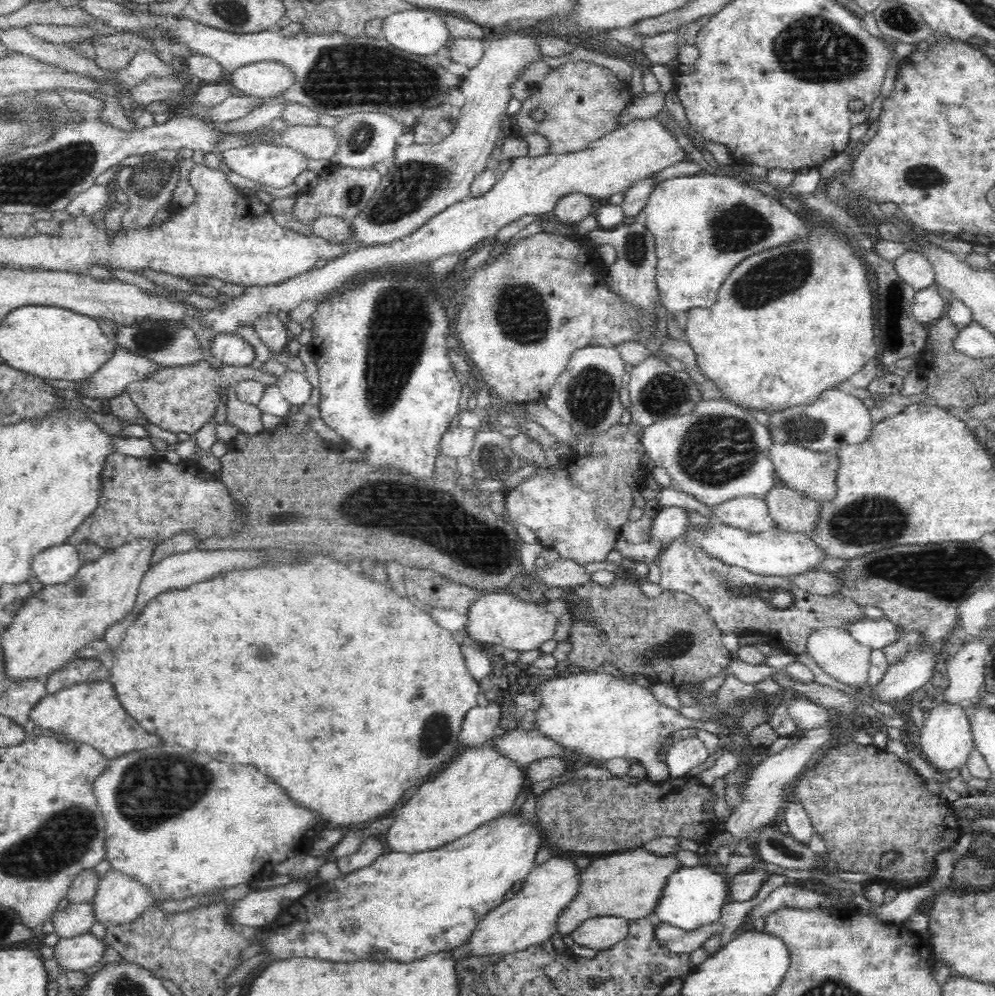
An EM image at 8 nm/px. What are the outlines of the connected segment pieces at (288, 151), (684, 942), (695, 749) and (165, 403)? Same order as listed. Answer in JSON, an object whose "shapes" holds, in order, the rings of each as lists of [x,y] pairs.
{"shapes":[[[[256,143],[250,146],[242,146],[223,152],[223,160],[226,162],[230,170],[238,174],[250,178],[263,185],[272,186],[274,188],[284,188],[294,183],[294,178],[304,170],[307,170],[309,158],[300,154],[293,148],[287,146],[276,146],[269,143]]],[[[720,919],[713,925],[707,925],[697,930],[683,930],[670,924],[652,923],[652,931],[656,941],[677,954],[694,952],[697,948],[703,946],[714,934],[720,935],[724,926]]],[[[688,736],[685,739],[666,746],[666,760],[669,775],[671,778],[685,778],[689,776],[690,770],[704,764],[708,760],[708,750],[704,743],[695,736]]],[[[203,359],[192,366],[162,367],[148,378],[129,384],[126,391],[149,423],[168,432],[193,436],[213,418],[216,407],[221,402],[220,394],[225,394],[228,387],[246,378],[272,386],[276,385],[279,376],[253,368],[251,365],[221,364],[220,367],[212,367]]]]}

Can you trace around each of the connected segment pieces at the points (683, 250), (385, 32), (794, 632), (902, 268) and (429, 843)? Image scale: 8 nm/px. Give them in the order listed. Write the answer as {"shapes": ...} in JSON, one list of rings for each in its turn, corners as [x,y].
{"shapes":[[[[708,171],[673,177],[656,184],[646,206],[636,215],[636,220],[645,224],[656,240],[655,286],[661,304],[671,314],[693,308],[710,308],[718,298],[720,286],[740,262],[746,261],[752,254],[806,240],[811,232],[802,217],[788,210],[778,199],[737,181],[736,174],[733,178],[733,173],[720,175]]],[[[404,10],[384,18],[381,35],[412,54],[435,54],[450,38],[449,26],[432,10]]],[[[680,535],[671,541],[661,552],[657,563],[661,571],[658,586],[663,591],[678,591],[693,596],[696,602],[715,620],[715,625],[720,631],[732,634],[740,629],[764,632],[770,639],[770,645],[796,655],[805,652],[806,640],[814,630],[826,627],[845,629],[848,622],[856,622],[862,616],[868,618],[864,607],[850,597],[842,594],[835,597],[815,595],[802,590],[788,577],[762,576],[738,566],[729,566],[716,558],[711,558],[706,551],[702,551],[702,547],[692,547],[686,541],[686,535]]],[[[906,252],[893,261],[898,276],[915,290],[922,290],[934,284],[933,266],[925,256]]],[[[491,742],[480,748],[465,748],[461,754],[457,754],[455,760],[452,758],[442,766],[441,771],[436,773],[433,779],[419,785],[415,794],[395,814],[392,824],[385,833],[386,842],[390,850],[408,854],[438,849],[457,838],[465,837],[482,823],[506,814],[527,784],[526,768],[518,765],[514,759],[506,757],[506,754],[500,753]]]]}

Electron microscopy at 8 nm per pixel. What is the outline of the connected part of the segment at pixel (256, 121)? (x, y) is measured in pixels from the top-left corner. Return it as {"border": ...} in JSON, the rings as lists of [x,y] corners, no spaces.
{"border":[[[274,97],[273,101],[264,102],[258,108],[254,108],[253,112],[246,114],[244,118],[227,123],[213,123],[213,126],[226,134],[240,134],[240,132],[256,130],[260,126],[266,126],[272,119],[281,118],[282,109],[286,105],[288,105],[287,102],[282,101],[282,98]]]}

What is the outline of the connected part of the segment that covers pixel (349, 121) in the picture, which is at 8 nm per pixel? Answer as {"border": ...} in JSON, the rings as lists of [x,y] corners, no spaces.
{"border":[[[355,112],[341,117],[333,130],[339,134],[339,145],[330,160],[332,165],[363,169],[372,167],[376,162],[390,163],[398,146],[397,138],[406,133],[408,128],[398,124],[388,114]]]}

